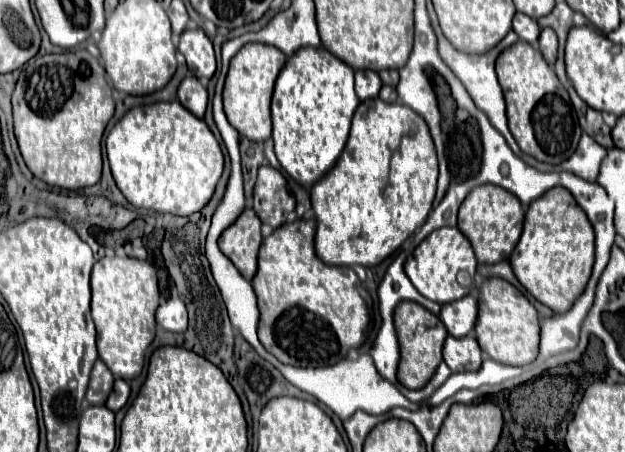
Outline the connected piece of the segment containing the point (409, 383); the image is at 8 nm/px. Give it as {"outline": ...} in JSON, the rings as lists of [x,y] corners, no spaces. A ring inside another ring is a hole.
{"outline":[[[412,301],[398,303],[394,311],[394,327],[400,343],[398,381],[408,389],[420,389],[430,381],[438,363],[442,361],[442,343],[446,339],[446,327],[442,327],[442,321],[436,315]]]}

